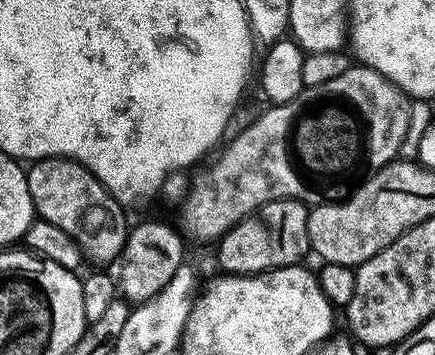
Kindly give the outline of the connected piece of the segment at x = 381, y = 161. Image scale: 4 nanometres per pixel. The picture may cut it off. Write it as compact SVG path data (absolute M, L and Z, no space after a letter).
M355 64L355 69L346 69L339 77L330 77L326 81L326 89L335 93L335 98L345 99L359 114L364 115L364 120L372 134L372 161L375 166L389 165L399 156L398 140L406 133L405 121L410 117L411 98L403 93L397 85L394 85L382 77L375 69L369 69L367 65Z

